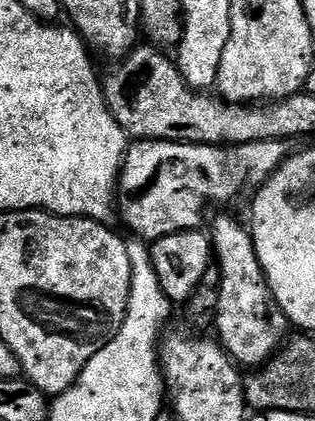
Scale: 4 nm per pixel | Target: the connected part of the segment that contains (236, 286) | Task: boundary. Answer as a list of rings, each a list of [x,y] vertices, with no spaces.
[[[219,215],[211,223],[209,238],[217,267],[219,263],[219,300],[213,322],[214,329],[219,330],[218,342],[240,368],[262,368],[288,338],[287,316],[277,305],[271,286],[267,284],[250,230],[246,226],[239,227],[231,215]]]

